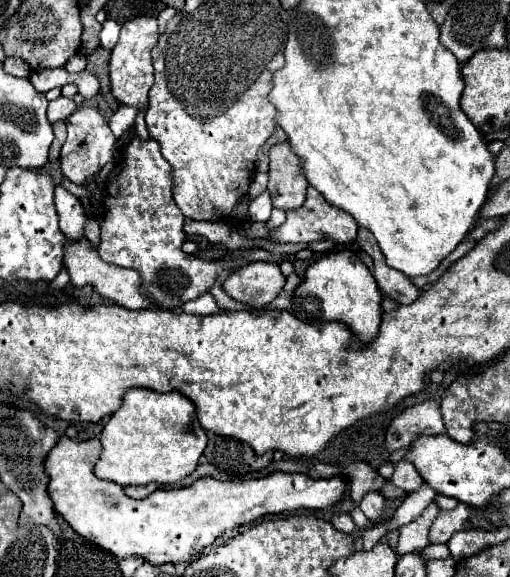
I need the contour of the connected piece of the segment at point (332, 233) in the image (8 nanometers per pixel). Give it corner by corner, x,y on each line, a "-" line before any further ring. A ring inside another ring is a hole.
308,187
308,197
300,209
286,211
286,221
276,227
276,231
268,237
270,243
312,243
312,241
324,241
330,239
334,243
352,243
358,235
358,223
352,215
346,211
340,211
324,201
324,195
316,191
314,187

